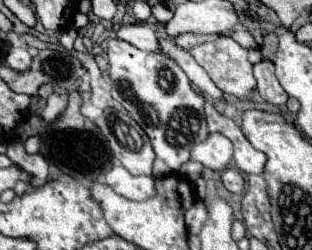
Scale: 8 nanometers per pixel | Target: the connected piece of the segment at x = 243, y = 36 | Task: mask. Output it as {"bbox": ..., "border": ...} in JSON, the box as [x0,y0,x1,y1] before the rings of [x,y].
{"bbox":[229,29,259,49],"border":[[[235,29],[233,33],[229,33],[241,47],[245,47],[245,49],[251,49],[251,47],[259,47],[257,45],[257,41],[253,39],[253,35],[247,31],[247,29]]]}

